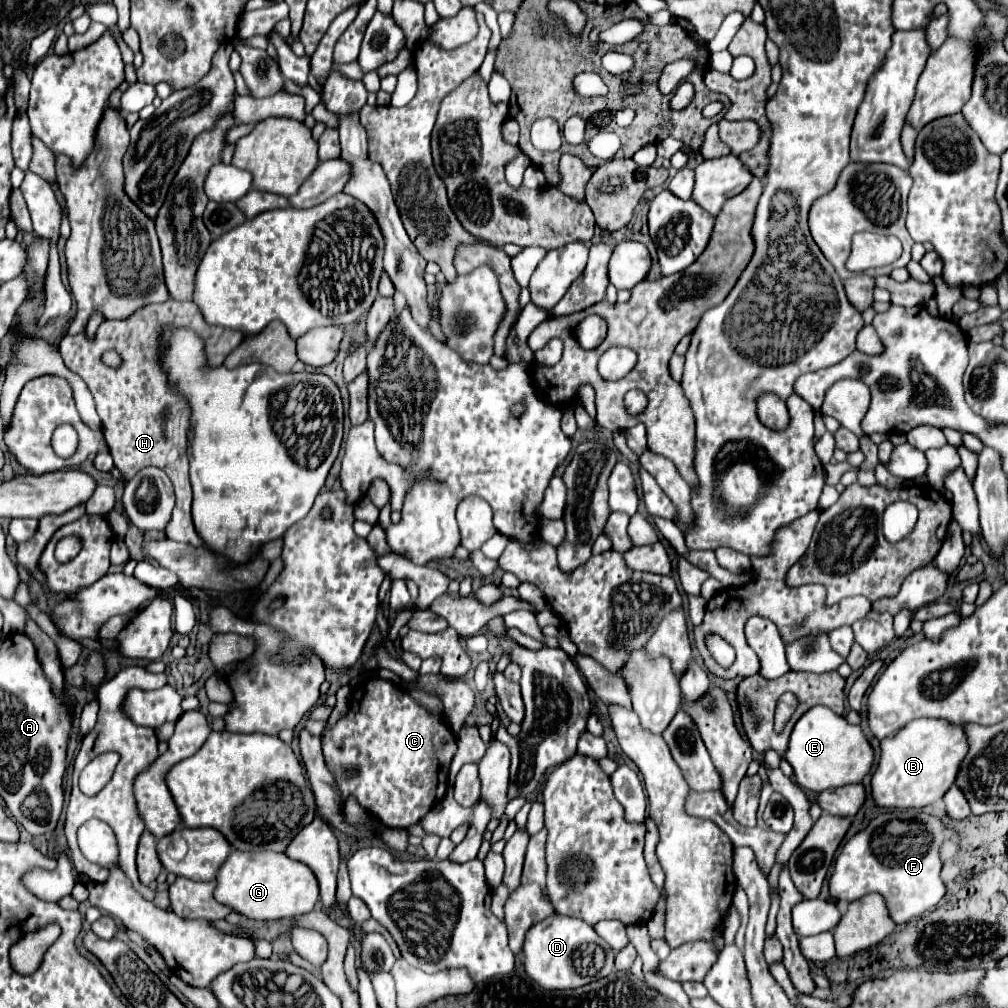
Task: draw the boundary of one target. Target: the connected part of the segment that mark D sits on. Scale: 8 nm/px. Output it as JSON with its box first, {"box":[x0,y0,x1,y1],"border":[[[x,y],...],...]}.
{"box":[522,914,616,990],"border":[[[554,914],[532,926],[524,938],[522,964],[524,972],[544,990],[570,990],[604,978],[614,968],[616,952],[580,918]]]}

